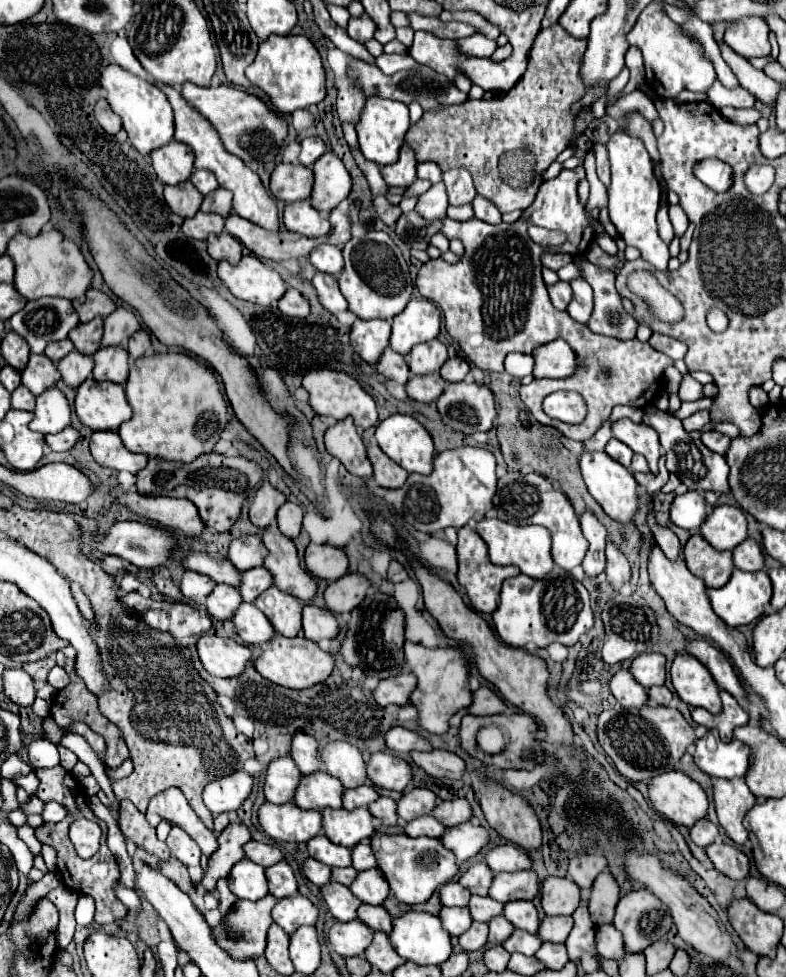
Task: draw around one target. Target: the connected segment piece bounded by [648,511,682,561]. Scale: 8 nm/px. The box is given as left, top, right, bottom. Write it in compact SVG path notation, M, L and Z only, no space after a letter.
M650 511L650 515L648 515L648 525L650 525L652 533L654 533L654 539L656 539L658 547L664 551L664 555L666 555L668 559L676 561L676 559L680 557L680 553L682 553L682 545L680 545L676 533L670 531L670 529L658 527L656 521L654 521L654 513L652 513L652 511Z

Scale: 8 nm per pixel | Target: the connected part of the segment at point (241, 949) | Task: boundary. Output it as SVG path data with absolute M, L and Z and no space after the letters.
M266 895L260 901L236 901L232 905L232 909L226 913L226 917L222 919L220 925L212 927L212 935L216 939L216 943L232 957L232 959L254 959L264 955L266 949L266 931L272 925L272 917L270 911L276 905L276 897Z

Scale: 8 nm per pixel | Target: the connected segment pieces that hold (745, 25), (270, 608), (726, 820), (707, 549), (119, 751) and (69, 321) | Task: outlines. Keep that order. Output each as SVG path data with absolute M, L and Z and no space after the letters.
M740 17L724 33L724 43L734 47L742 57L768 57L768 25L762 17Z
M268 587L254 605L270 619L272 627L284 637L296 637L302 629L302 603L276 587Z
M744 777L736 779L712 779L714 791L714 807L718 813L718 821L724 827L726 835L742 845L748 839L748 831L744 829L742 821L748 809L756 803L756 797L744 783Z
M700 533L692 535L684 545L684 559L688 569L700 577L706 587L722 587L736 569L732 551L716 551Z
M62 651L56 653L56 663L68 673L70 677L70 685L64 687L62 691L58 691L52 699L52 705L50 705L50 715L52 719L60 725L60 727L66 727L70 725L72 721L84 721L94 733L102 735L104 741L106 741L106 757L110 757L110 767L120 767L122 761L128 757L128 747L122 739L122 733L118 731L118 727L114 723L110 723L98 709L98 701L94 695L90 695L90 691L86 691L86 685L82 683L82 679L78 679L78 675L74 675L74 659L72 657L66 657Z
M38 299L28 301L22 311L12 319L12 331L24 337L30 345L30 353L44 353L52 341L62 341L68 333L78 327L78 315L68 299Z

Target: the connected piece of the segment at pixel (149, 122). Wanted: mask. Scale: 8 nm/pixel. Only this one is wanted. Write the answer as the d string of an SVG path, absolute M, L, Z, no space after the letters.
M108 65L108 67L104 67L104 71L100 75L100 87L106 91L106 101L112 107L112 111L122 119L130 143L142 155L172 141L172 137L174 137L172 107L170 107L166 95L154 83L126 71L124 67Z

